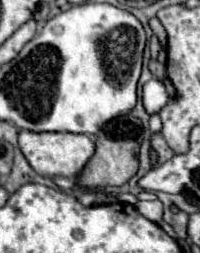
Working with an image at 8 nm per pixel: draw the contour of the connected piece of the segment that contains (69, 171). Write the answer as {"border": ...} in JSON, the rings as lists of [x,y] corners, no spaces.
{"border":[[[20,129],[18,147],[32,165],[32,169],[44,177],[78,177],[86,161],[94,155],[94,141],[84,133],[30,133],[26,129]]]}

